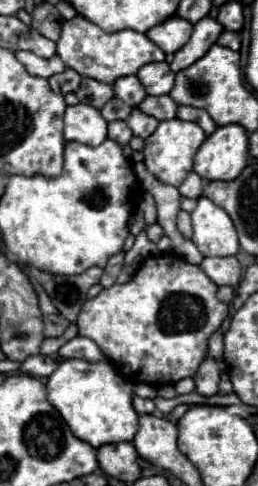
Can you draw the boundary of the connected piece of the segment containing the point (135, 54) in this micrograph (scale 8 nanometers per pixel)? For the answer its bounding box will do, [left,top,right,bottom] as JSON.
[58,16,164,84]

